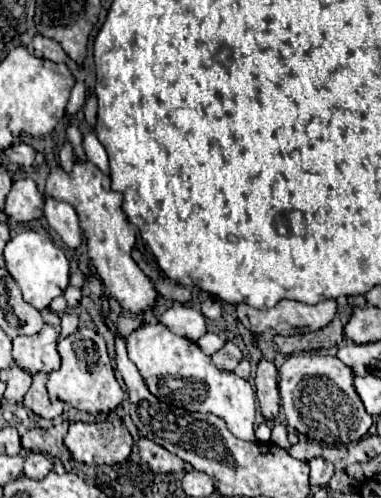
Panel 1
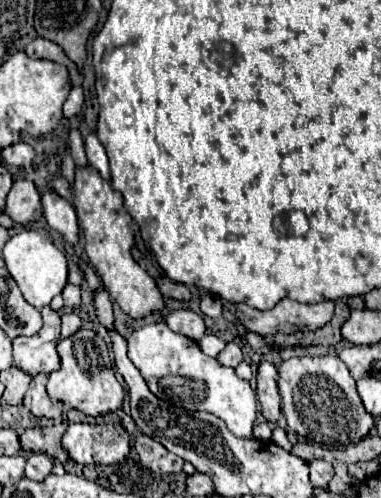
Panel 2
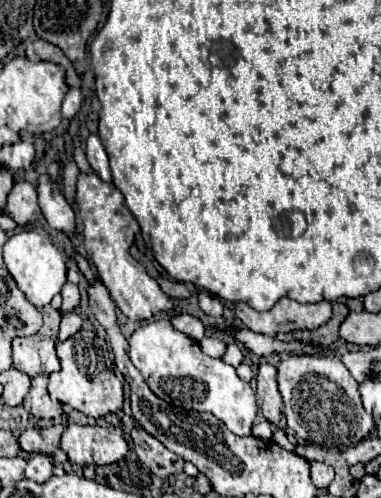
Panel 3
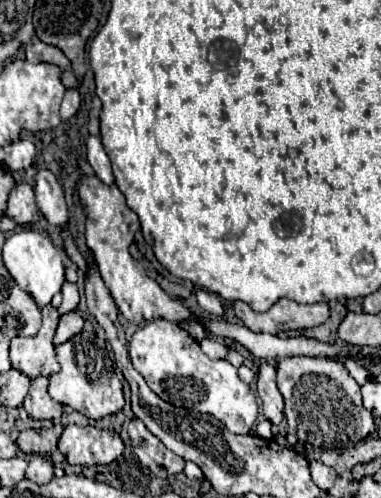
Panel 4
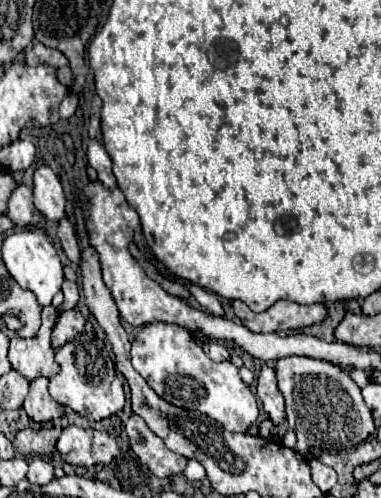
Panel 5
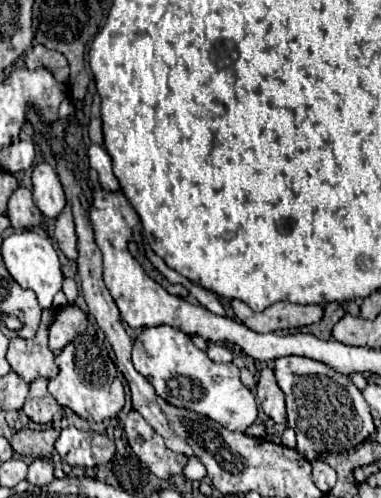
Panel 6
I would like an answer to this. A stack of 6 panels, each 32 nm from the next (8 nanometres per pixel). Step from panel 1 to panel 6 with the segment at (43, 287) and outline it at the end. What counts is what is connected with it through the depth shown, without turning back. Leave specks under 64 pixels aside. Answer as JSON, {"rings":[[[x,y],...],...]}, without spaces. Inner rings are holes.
{"rings":[[[22,230],[22,232],[14,232],[10,236],[4,238],[2,242],[2,258],[4,264],[10,272],[10,276],[28,290],[34,290],[34,294],[38,296],[38,302],[42,308],[50,308],[52,306],[52,298],[54,294],[62,288],[62,266],[58,260],[58,254],[52,246],[52,241],[48,236],[42,236],[36,230]]]}

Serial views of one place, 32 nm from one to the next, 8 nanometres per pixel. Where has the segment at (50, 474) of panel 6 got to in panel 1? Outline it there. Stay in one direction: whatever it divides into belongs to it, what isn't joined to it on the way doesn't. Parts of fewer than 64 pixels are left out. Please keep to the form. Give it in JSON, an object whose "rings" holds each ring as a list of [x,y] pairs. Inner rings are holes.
{"rings":[[[30,452],[30,454],[26,454],[24,474],[26,474],[28,478],[40,480],[40,478],[44,478],[50,470],[52,470],[52,462],[50,462],[44,454],[40,454],[40,452]]]}

